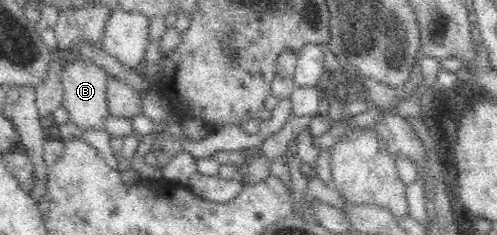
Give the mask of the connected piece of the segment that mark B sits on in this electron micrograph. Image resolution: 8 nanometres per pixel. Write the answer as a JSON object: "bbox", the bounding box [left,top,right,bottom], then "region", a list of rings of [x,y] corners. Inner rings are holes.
{"bbox":[60,57,109,132],"region":[[[73,57],[72,60],[66,61],[60,77],[63,85],[61,104],[69,111],[70,121],[78,126],[80,132],[89,127],[104,129],[104,118],[109,116],[106,105],[106,90],[109,76],[105,69],[93,64],[89,59]]]}

